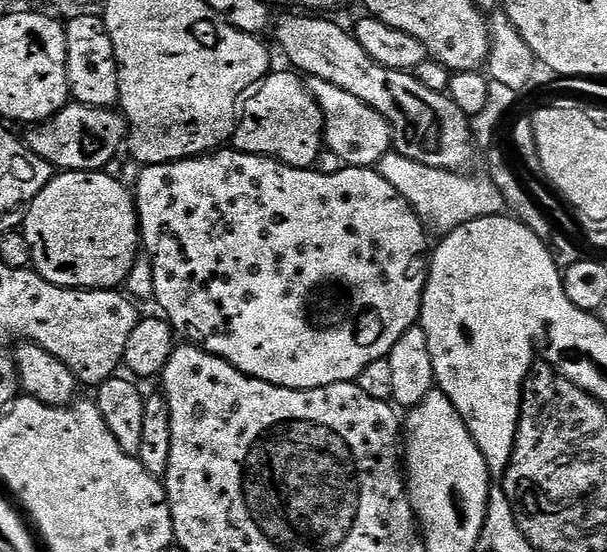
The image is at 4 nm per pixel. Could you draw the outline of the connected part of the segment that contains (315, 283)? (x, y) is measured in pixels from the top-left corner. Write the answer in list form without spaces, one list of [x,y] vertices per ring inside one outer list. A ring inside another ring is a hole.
[[[216,149],[206,155],[201,155],[193,159],[177,159],[173,163],[152,163],[144,166],[139,172],[138,179],[133,183],[133,194],[135,197],[135,209],[139,212],[139,234],[141,236],[141,247],[145,252],[146,258],[151,261],[153,269],[153,285],[155,286],[154,302],[159,303],[162,314],[168,323],[175,328],[180,336],[183,335],[184,340],[190,341],[196,347],[202,347],[204,351],[210,355],[221,357],[229,365],[233,365],[241,373],[245,373],[254,379],[265,381],[269,385],[277,385],[285,389],[297,389],[304,391],[305,389],[317,389],[325,385],[333,385],[334,383],[354,383],[358,380],[361,369],[365,369],[365,365],[369,365],[378,359],[385,359],[390,355],[393,345],[397,345],[399,338],[405,334],[411,327],[416,326],[420,322],[421,312],[423,309],[423,290],[427,288],[427,276],[429,274],[429,247],[427,251],[427,235],[428,228],[424,226],[419,215],[411,207],[410,202],[405,199],[385,179],[379,175],[378,171],[369,167],[348,167],[344,166],[343,171],[335,171],[332,175],[326,175],[320,169],[308,169],[305,167],[290,167],[284,163],[279,163],[275,159],[266,159],[264,155],[250,155],[244,151],[236,151],[234,149]]]

